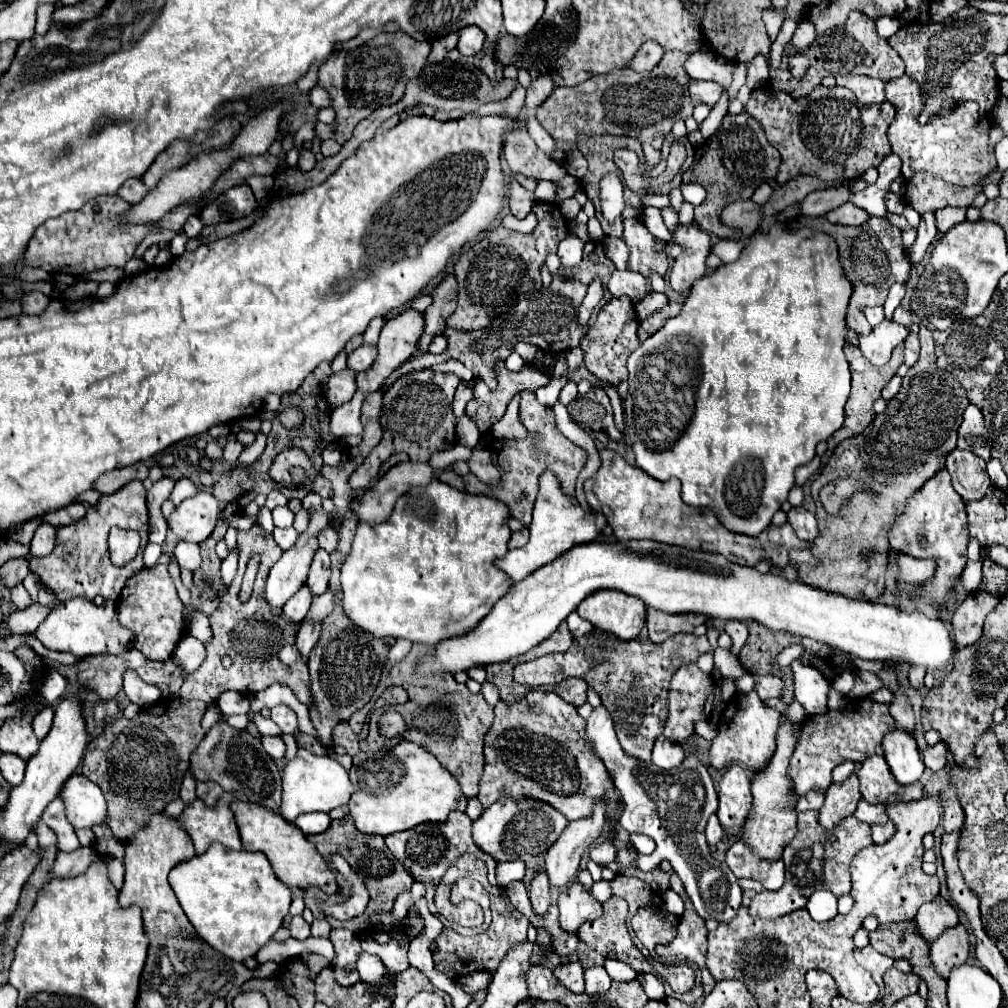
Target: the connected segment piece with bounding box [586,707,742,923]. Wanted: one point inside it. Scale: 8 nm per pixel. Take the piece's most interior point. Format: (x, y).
(676, 822)

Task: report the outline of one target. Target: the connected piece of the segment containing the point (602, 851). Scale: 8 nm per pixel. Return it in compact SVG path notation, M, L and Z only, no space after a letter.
M604 841L602 845L596 845L590 849L590 859L594 861L608 861L612 863L616 859L616 849L612 845L612 841Z

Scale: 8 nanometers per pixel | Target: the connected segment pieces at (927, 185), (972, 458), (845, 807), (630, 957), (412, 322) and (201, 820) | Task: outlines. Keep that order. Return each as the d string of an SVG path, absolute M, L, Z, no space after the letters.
M994 169L994 173L990 173L986 177L986 181L974 185L974 187L958 187L958 185L950 185L946 181L942 181L940 177L934 177L930 173L916 173L916 177L912 177L906 185L906 195L904 199L908 201L908 205L912 205L918 213L924 211L936 211L942 207L968 207L972 203L972 199L976 197L976 193L982 191L984 183L998 183L1002 177L1002 173L998 169Z
M954 449L946 457L946 469L952 475L952 485L964 501L984 497L990 487L990 477L986 473L986 461L972 451Z
M854 773L842 785L832 783L830 789L826 791L826 801L820 809L820 817L818 817L820 825L826 831L832 831L844 817L850 817L856 811L860 799L862 799L862 795L860 795L858 779Z
M610 897L606 903L602 903L602 907L604 913L594 921L586 921L578 931L578 937L604 957L620 959L632 965L638 973L652 973L652 965L640 953L628 933L628 903L624 899Z
M408 309L394 319L386 321L380 333L378 341L378 361L366 371L356 375L356 387L370 395L382 387L382 383L388 379L388 375L406 363L418 343L418 337L422 335L422 313Z
M222 793L216 807L210 809L200 799L196 799L192 805L188 805L178 815L176 821L190 835L196 855L202 855L214 841L218 841L234 851L242 849L236 821L230 811L232 801L234 801L232 793Z

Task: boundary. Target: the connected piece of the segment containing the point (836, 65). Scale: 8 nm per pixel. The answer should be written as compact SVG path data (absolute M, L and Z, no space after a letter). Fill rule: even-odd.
M858 11L850 13L844 27L828 31L828 35L824 37L824 45L828 45L828 51L824 51L826 53L824 59L828 59L828 67L824 67L824 73L870 75L870 77L878 77L884 81L892 81L892 79L904 75L904 65L902 65L898 53L894 53L894 49L890 49L886 39L878 37L874 21L870 17L866 17L864 13L858 13ZM832 45L842 45L842 47L832 47Z

